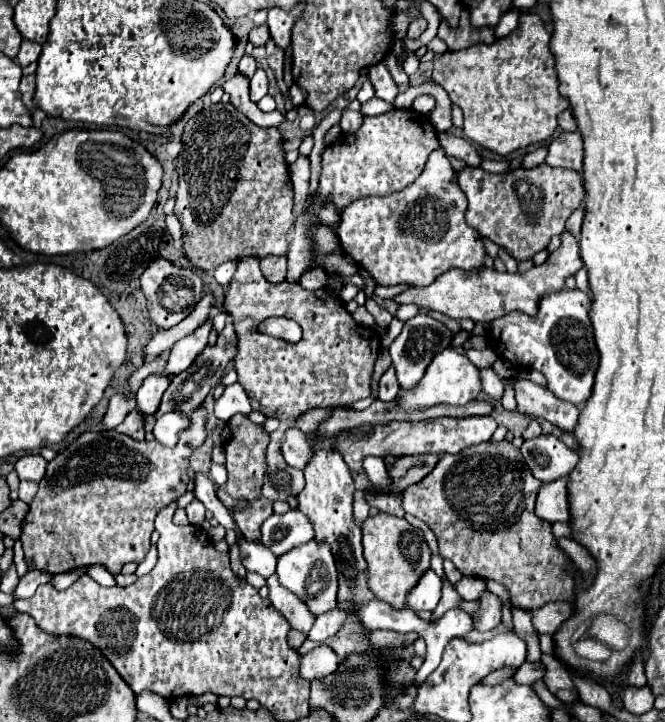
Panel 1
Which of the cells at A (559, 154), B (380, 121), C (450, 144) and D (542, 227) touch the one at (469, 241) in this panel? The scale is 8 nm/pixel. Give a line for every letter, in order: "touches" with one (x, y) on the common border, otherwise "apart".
A: apart
B: touches (396, 191)
C: touches (444, 152)
D: touches (467, 208)

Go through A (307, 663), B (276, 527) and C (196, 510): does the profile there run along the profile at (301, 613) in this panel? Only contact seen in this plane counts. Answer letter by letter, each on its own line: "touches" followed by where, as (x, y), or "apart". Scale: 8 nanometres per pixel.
A: apart
B: apart
C: apart

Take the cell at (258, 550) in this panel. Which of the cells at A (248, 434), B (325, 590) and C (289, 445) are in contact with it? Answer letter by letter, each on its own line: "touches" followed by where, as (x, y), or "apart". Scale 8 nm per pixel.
A: touches (250, 539)
B: touches (276, 566)
C: apart

